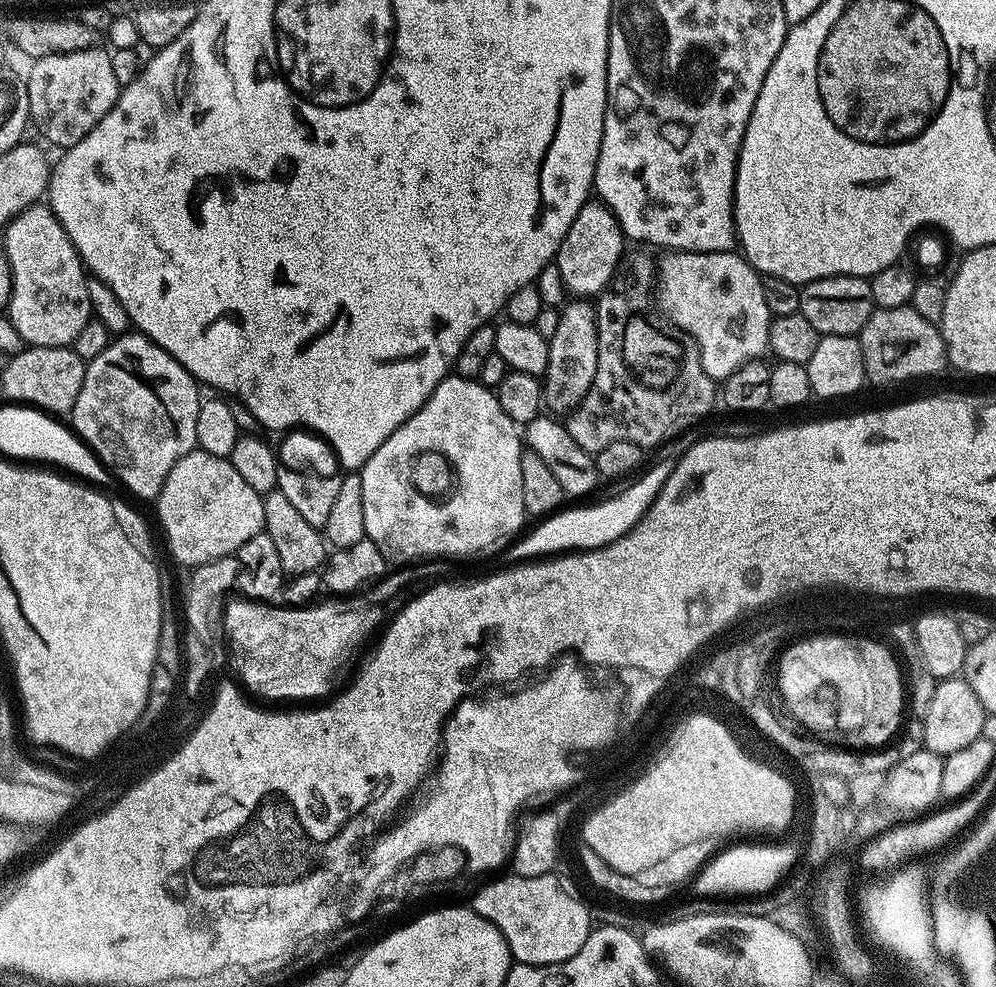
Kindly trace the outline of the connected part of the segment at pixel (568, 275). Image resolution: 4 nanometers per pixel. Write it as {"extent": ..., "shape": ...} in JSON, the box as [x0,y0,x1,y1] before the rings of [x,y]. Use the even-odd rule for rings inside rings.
{"extent":[554,202,626,298],"shape":[[[589,202],[574,218],[566,238],[558,250],[554,263],[562,274],[562,282],[569,293],[576,298],[595,298],[608,285],[616,273],[620,257],[625,255],[626,237],[616,223],[615,216],[600,202]],[[596,203],[596,204],[595,204]],[[589,296],[589,297],[588,297]]]}

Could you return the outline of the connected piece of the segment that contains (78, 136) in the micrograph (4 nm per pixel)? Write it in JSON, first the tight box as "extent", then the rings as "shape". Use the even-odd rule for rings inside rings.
{"extent":[26,46,122,150],"shape":[[[97,46],[70,54],[50,54],[43,56],[41,60],[31,61],[32,69],[29,70],[28,76],[26,75],[28,115],[34,128],[36,124],[37,130],[50,143],[57,144],[60,150],[73,148],[75,144],[82,142],[110,114],[116,100],[120,97],[122,86],[118,82],[118,78],[114,78],[112,57],[107,51],[104,53],[102,49],[103,47]]]}

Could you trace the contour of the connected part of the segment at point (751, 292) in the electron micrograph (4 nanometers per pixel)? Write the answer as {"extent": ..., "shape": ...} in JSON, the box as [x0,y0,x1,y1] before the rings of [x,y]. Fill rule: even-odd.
{"extent":[660,251,773,382],"shape":[[[673,251],[664,264],[660,287],[664,294],[664,308],[674,323],[696,341],[700,349],[700,361],[713,380],[723,382],[730,374],[739,371],[744,364],[759,361],[769,355],[772,342],[773,317],[766,306],[764,280],[759,272],[744,259],[743,255],[731,252],[677,252]]]}

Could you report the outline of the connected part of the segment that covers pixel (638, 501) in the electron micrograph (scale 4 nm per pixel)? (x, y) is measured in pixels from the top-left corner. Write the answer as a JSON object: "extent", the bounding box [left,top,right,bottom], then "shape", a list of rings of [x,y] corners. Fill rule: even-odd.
{"extent":[504,429,702,564],"shape":[[[685,429],[670,446],[670,454],[658,461],[638,482],[626,487],[616,496],[602,501],[600,504],[582,506],[580,508],[561,509],[549,517],[545,517],[528,536],[513,541],[504,554],[505,563],[516,564],[539,556],[552,556],[569,551],[588,551],[608,545],[632,530],[633,526],[644,516],[645,510],[656,500],[662,486],[674,472],[677,462],[684,451],[702,438],[699,429]]]}

